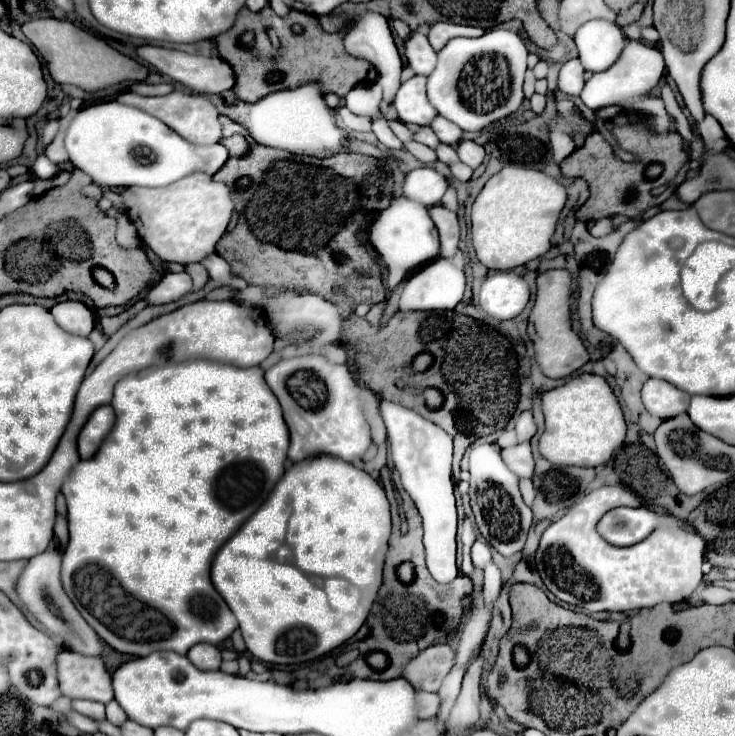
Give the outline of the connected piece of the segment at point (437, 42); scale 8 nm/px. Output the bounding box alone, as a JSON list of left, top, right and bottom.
[428,23,484,51]

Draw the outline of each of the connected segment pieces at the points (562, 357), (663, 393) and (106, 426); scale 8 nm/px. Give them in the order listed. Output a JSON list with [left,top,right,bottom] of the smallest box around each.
[[528,269,588,379],[642,379,690,419],[78,405,114,459]]

